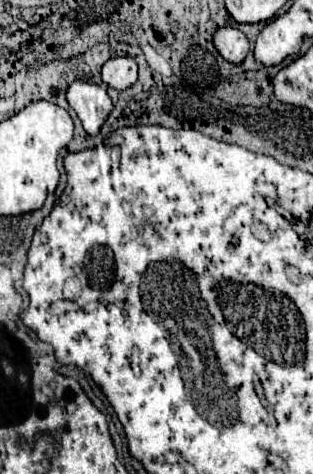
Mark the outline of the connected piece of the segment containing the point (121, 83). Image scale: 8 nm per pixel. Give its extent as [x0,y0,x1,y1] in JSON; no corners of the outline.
[103,58,137,90]

